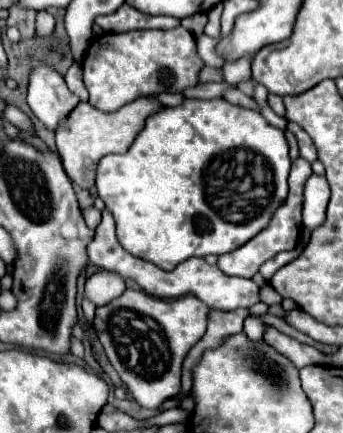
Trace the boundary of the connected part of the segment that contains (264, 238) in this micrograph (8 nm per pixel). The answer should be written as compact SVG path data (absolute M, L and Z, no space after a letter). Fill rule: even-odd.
M296 159L292 163L292 171L290 171L290 193L288 193L288 199L276 209L270 225L260 231L252 241L248 241L246 245L242 245L240 249L232 251L232 253L226 253L226 255L220 255L218 257L218 267L226 273L226 275L236 275L236 277L252 277L260 265L268 259L272 259L274 255L278 255L280 251L290 251L296 247L298 243L298 235L300 235L300 229L302 229L302 199L304 199L304 183L306 179L312 175L312 165L306 161L306 159Z

